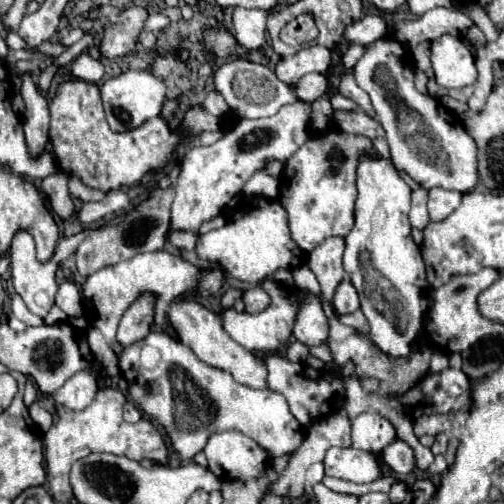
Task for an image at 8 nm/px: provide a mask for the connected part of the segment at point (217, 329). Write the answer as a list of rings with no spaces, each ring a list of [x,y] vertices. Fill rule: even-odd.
[[[188,298],[172,300],[168,304],[168,320],[174,326],[180,342],[186,344],[204,364],[230,372],[238,384],[244,384],[250,388],[266,388],[266,366],[264,366],[262,358],[254,356],[252,352],[242,348],[238,342],[234,342],[224,332],[222,320],[214,310],[206,308],[204,304],[200,304],[196,300],[188,300]]]

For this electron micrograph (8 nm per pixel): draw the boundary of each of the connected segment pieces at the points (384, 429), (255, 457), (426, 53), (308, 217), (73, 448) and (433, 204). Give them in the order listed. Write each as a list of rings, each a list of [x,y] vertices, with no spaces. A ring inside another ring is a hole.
[[[362,412],[358,418],[352,420],[352,448],[378,454],[394,440],[396,430],[392,422],[376,412]]]
[[[238,430],[212,434],[206,442],[204,454],[208,458],[208,468],[216,476],[226,474],[236,480],[258,478],[270,462],[270,454]]]
[[[422,42],[422,44],[414,46],[412,54],[414,54],[416,68],[426,72],[428,78],[434,78],[434,70],[432,70],[432,62],[430,62],[430,42]]]
[[[340,130],[310,138],[284,166],[278,202],[288,212],[292,240],[304,252],[312,252],[330,236],[346,236],[354,226],[356,164],[358,156],[372,150],[372,140]]]
[[[106,388],[106,390],[98,390],[96,400],[80,412],[68,410],[64,406],[56,406],[58,410],[58,428],[60,428],[60,444],[50,448],[46,446],[46,474],[48,474],[48,486],[52,492],[52,498],[56,498],[58,502],[68,502],[72,498],[72,488],[68,482],[68,472],[70,472],[70,464],[78,458],[84,458],[92,452],[108,452],[108,454],[128,454],[130,460],[142,460],[142,458],[150,458],[156,460],[160,464],[166,464],[168,458],[168,450],[166,444],[160,436],[160,432],[156,430],[156,426],[148,420],[142,418],[136,424],[128,424],[122,418],[122,406],[126,404],[126,396],[116,390],[116,388]]]
[[[432,188],[428,196],[428,212],[430,220],[444,220],[450,212],[458,208],[462,200],[462,194],[456,190],[444,190],[444,188]]]

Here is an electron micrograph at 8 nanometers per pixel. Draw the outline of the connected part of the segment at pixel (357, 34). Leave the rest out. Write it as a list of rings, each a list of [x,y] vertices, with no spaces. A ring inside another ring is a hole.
[[[366,14],[364,18],[356,20],[344,30],[344,40],[348,44],[358,44],[358,46],[368,46],[384,36],[386,36],[386,22],[379,14]]]

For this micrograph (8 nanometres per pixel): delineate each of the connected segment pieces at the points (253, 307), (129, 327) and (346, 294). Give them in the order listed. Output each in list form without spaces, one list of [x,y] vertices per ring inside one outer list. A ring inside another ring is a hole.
[[[254,286],[244,292],[244,304],[246,304],[246,312],[262,312],[270,304],[270,296],[266,294],[264,288]]]
[[[142,294],[122,316],[116,340],[126,348],[138,340],[142,340],[152,326],[154,316],[154,300],[150,294]]]
[[[344,280],[344,282],[336,288],[334,308],[336,308],[336,314],[338,314],[338,316],[342,316],[342,314],[350,314],[350,312],[356,312],[356,310],[360,308],[358,292],[356,292],[356,288],[352,286],[350,280]]]

